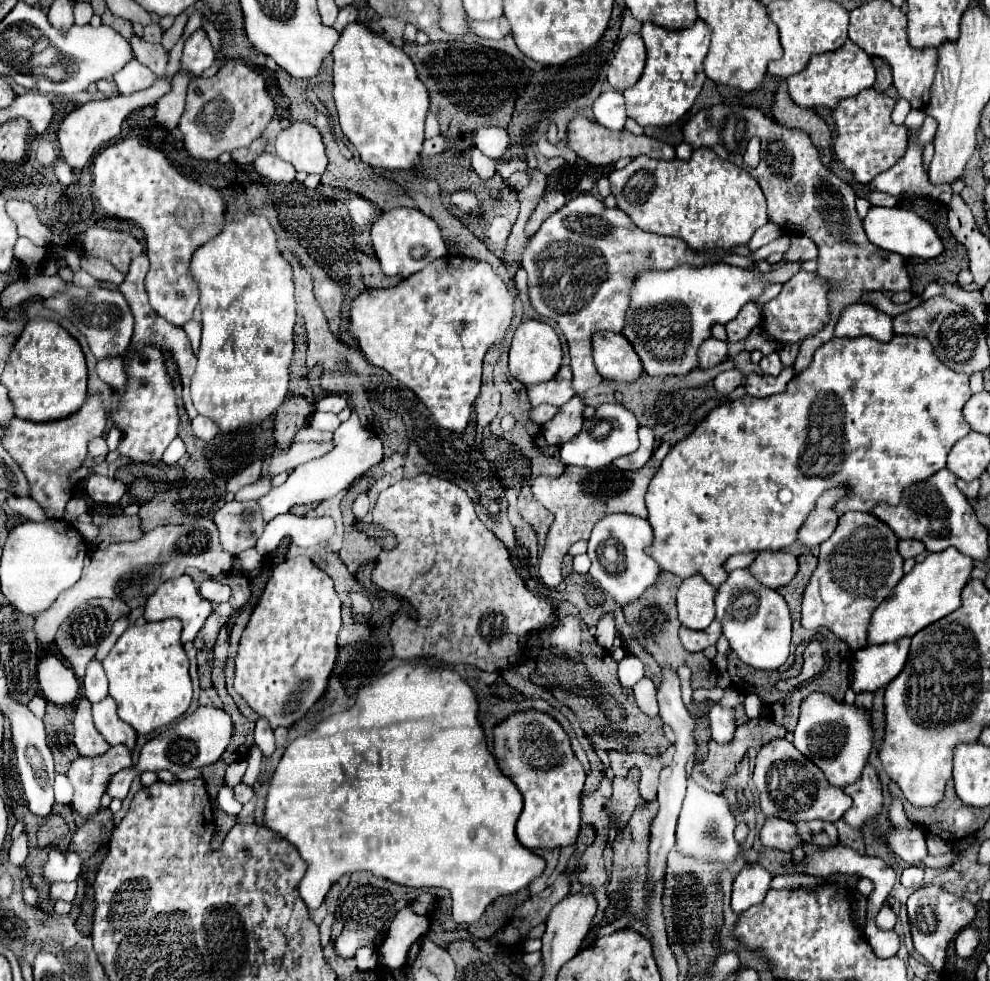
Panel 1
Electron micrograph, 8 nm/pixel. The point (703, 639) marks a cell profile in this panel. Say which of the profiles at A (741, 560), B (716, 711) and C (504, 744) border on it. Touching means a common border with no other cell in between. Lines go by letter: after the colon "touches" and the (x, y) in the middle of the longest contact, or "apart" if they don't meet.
A: apart
B: apart
C: apart

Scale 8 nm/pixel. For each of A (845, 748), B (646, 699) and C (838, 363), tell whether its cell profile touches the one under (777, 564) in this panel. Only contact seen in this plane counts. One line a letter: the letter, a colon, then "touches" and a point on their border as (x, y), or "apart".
A: apart
B: apart
C: touches (771, 550)

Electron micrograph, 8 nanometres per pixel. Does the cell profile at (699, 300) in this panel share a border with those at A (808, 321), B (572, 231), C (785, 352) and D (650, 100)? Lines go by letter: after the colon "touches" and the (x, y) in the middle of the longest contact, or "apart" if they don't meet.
A: touches (792, 277)
B: touches (658, 268)
C: apart
D: apart

